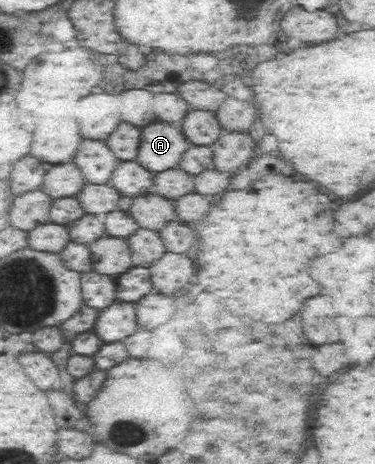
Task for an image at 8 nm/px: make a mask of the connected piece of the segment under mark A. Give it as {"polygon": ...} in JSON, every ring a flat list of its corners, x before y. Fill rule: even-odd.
{"polygon":[[146,124,140,127,140,148,138,148,138,164,152,172,162,172,178,166,184,150,190,148,184,134,172,124]]}

